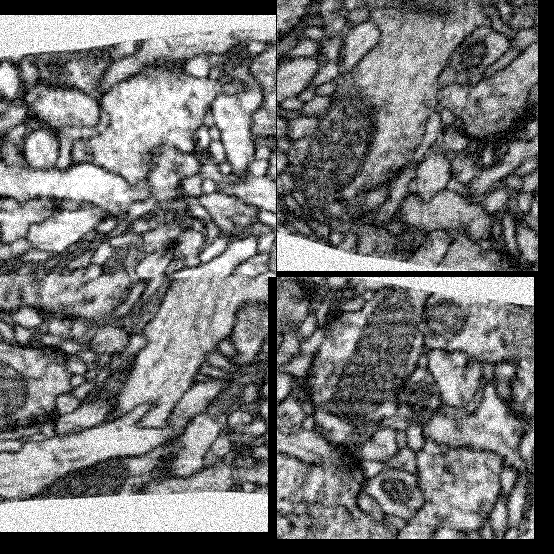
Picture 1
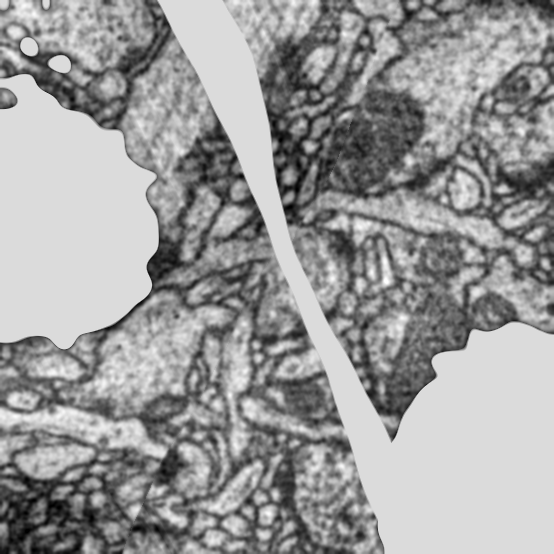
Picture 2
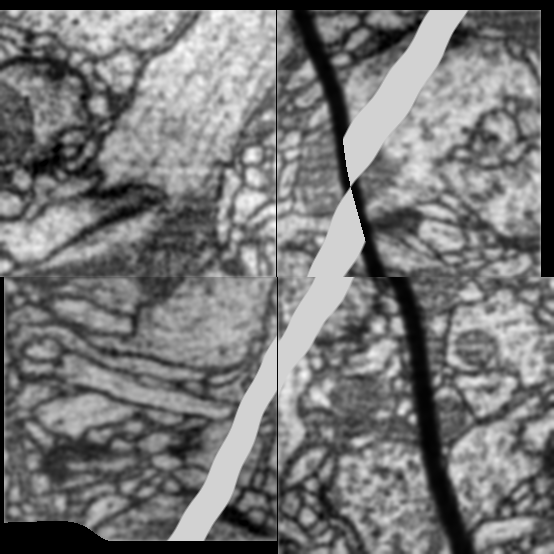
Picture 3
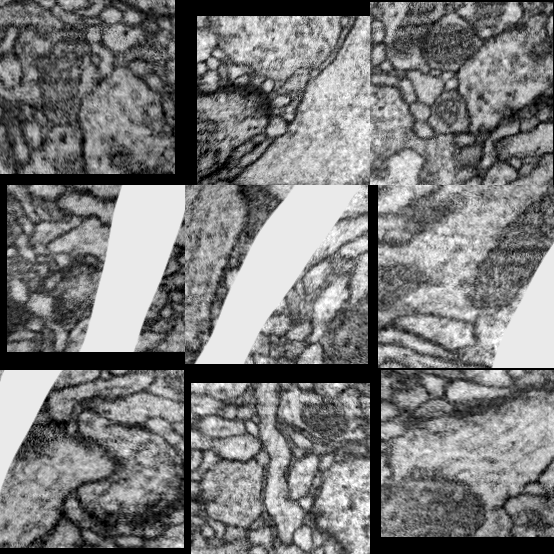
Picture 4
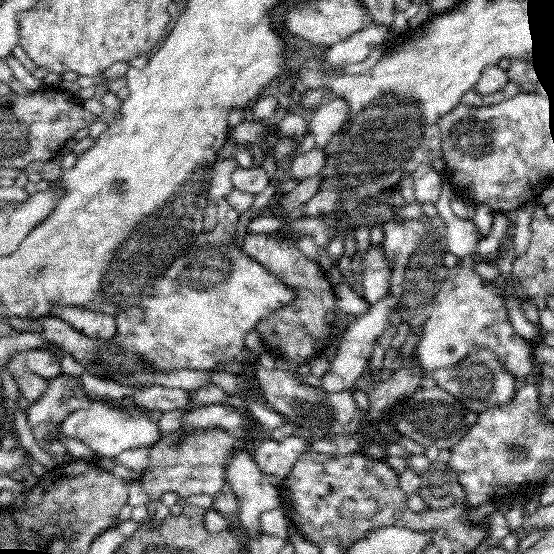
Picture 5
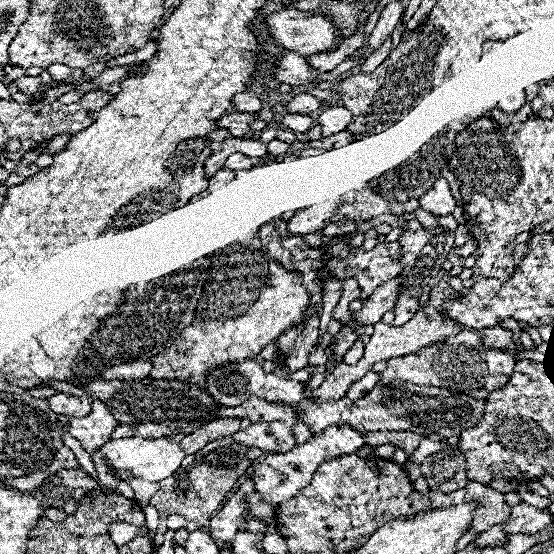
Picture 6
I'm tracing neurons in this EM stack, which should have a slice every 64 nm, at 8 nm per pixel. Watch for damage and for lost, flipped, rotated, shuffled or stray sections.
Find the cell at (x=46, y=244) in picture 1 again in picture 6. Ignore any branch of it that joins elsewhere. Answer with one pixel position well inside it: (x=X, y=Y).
(x=155, y=459)

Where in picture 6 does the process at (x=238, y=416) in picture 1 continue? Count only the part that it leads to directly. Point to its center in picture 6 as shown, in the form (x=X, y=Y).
(x=239, y=162)

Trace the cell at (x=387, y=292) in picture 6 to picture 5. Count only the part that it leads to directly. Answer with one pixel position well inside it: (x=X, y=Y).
(x=355, y=356)

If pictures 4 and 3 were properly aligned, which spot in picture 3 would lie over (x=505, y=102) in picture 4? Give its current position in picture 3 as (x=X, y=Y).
(x=497, y=484)

